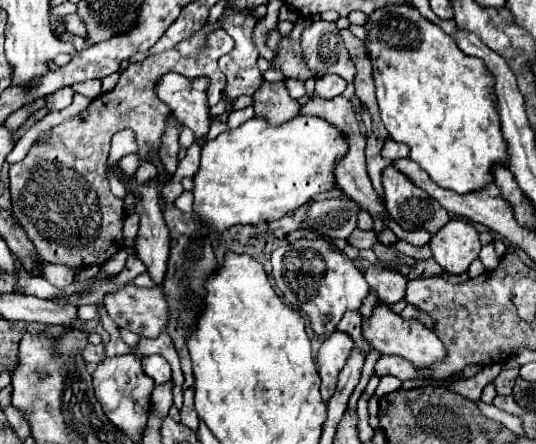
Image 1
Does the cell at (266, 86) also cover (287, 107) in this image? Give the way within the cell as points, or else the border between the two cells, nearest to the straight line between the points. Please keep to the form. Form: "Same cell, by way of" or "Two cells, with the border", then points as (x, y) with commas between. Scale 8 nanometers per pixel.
Same cell, by way of (277, 97)

